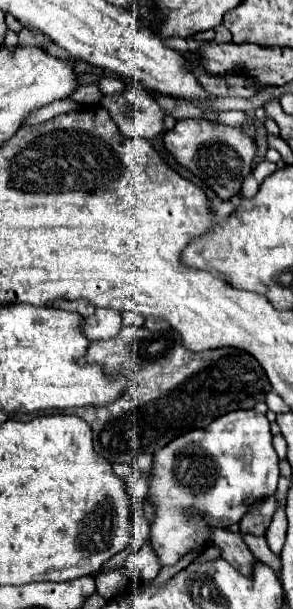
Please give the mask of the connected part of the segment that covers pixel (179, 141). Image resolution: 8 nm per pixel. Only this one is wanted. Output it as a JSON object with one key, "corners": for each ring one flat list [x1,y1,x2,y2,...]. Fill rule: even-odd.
{"corners":[[181,119,177,125,163,137,165,149,175,157,179,165,189,169,199,177,219,199,231,199,241,191,243,179,251,173,251,165,257,153,255,141,241,129,231,125,217,125,207,119],[225,147,225,153,219,153]]}

